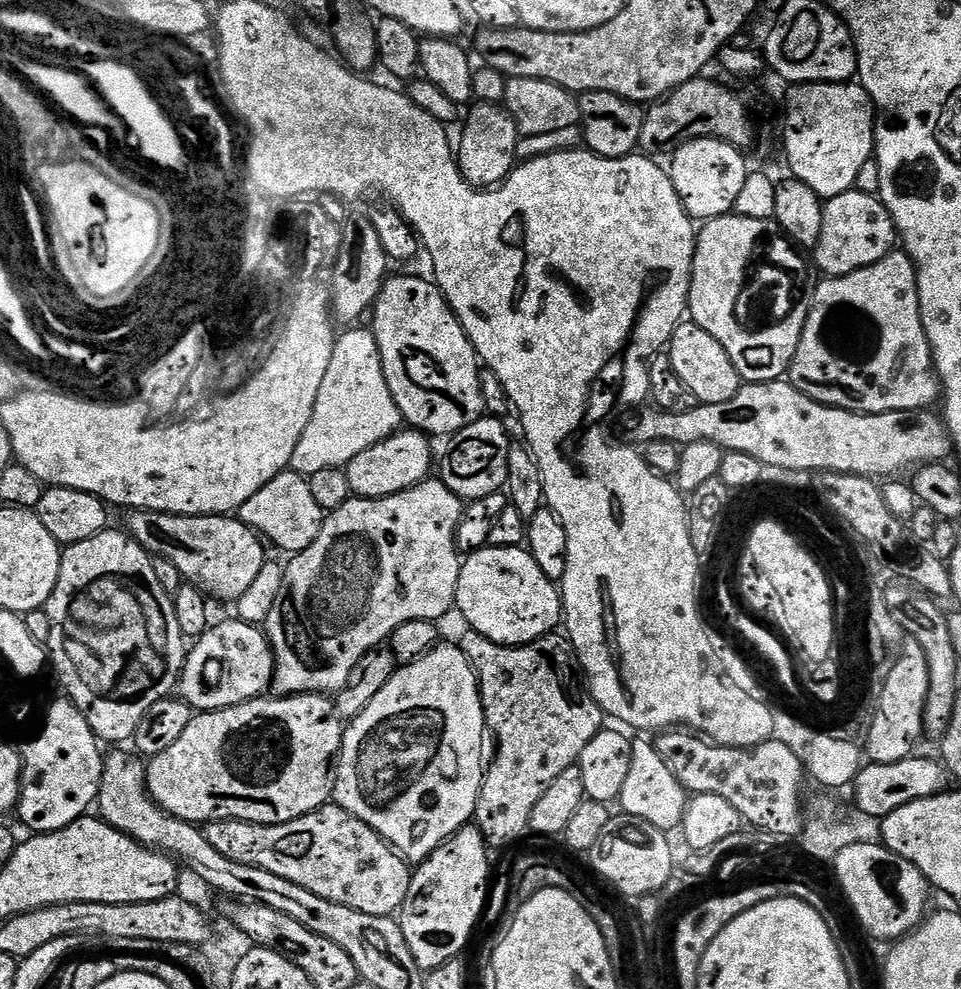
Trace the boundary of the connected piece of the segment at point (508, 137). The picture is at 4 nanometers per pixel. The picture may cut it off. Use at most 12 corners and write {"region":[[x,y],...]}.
{"region":[[478,102],[457,143],[473,187],[496,187],[517,161],[517,124]]}

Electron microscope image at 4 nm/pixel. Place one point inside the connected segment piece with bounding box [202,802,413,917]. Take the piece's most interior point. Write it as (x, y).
(351, 864)

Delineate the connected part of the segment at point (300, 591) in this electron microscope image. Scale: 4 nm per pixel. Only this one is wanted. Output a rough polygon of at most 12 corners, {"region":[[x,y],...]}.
{"region":[[347,500],[266,621],[275,695],[335,694],[456,608],[465,501]]}

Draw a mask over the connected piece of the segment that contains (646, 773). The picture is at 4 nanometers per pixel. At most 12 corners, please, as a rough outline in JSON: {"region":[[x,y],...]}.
{"region":[[648,738],[632,740],[618,801],[666,834],[684,823],[689,793]]}

